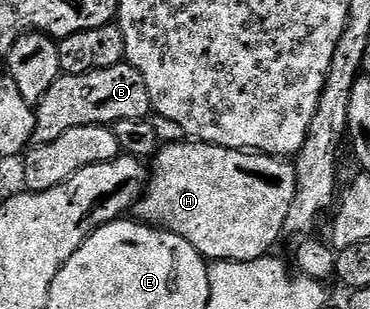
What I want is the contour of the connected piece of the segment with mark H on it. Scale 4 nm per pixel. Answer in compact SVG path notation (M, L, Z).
M183 140L180 142L167 142L154 154L152 158L152 169L148 174L146 191L142 199L136 203L132 214L137 221L146 223L147 226L157 226L163 230L169 230L171 234L178 234L188 244L192 244L201 252L203 258L214 262L246 262L254 261L257 258L269 255L274 245L284 238L282 229L284 220L288 220L288 208L292 208L292 200L296 196L297 169L295 163L290 160L283 160L273 154L260 154L252 150L229 150L223 146L217 146L211 142L200 142L197 140Z

